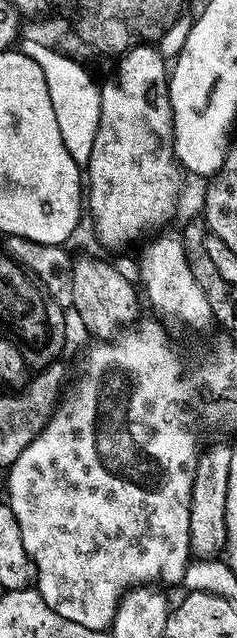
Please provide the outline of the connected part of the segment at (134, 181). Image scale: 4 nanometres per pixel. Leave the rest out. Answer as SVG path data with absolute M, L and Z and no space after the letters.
M144 43L117 62L117 74L100 86L99 131L95 131L95 147L91 147L87 166L87 213L93 216L98 239L109 249L160 234L177 209L183 178L173 154L166 58L152 44Z

